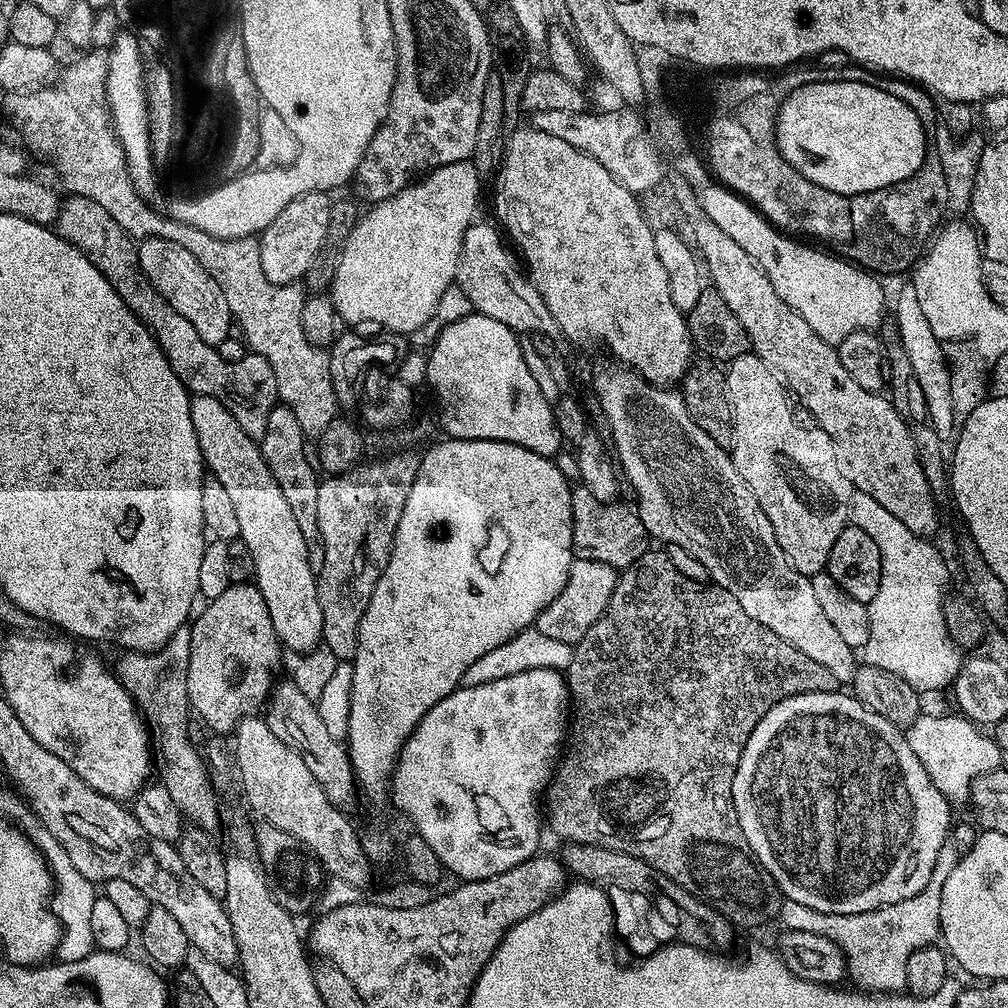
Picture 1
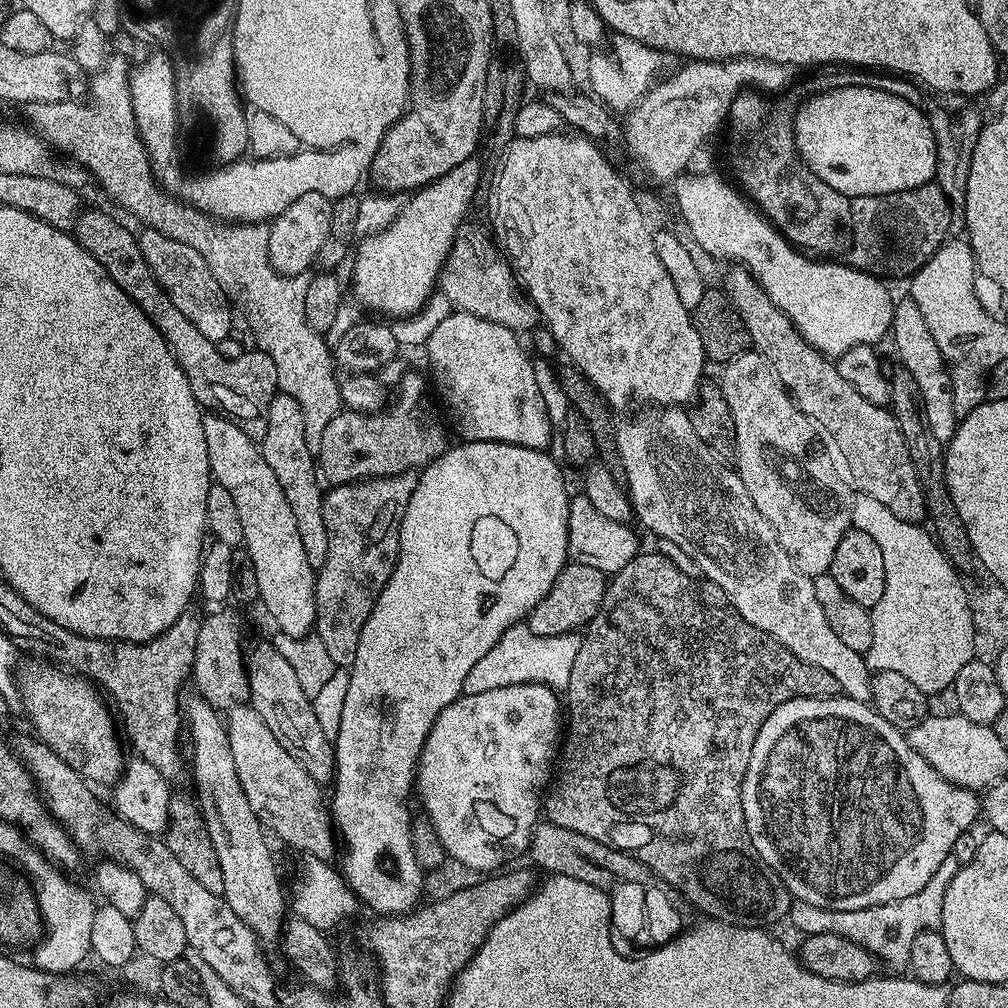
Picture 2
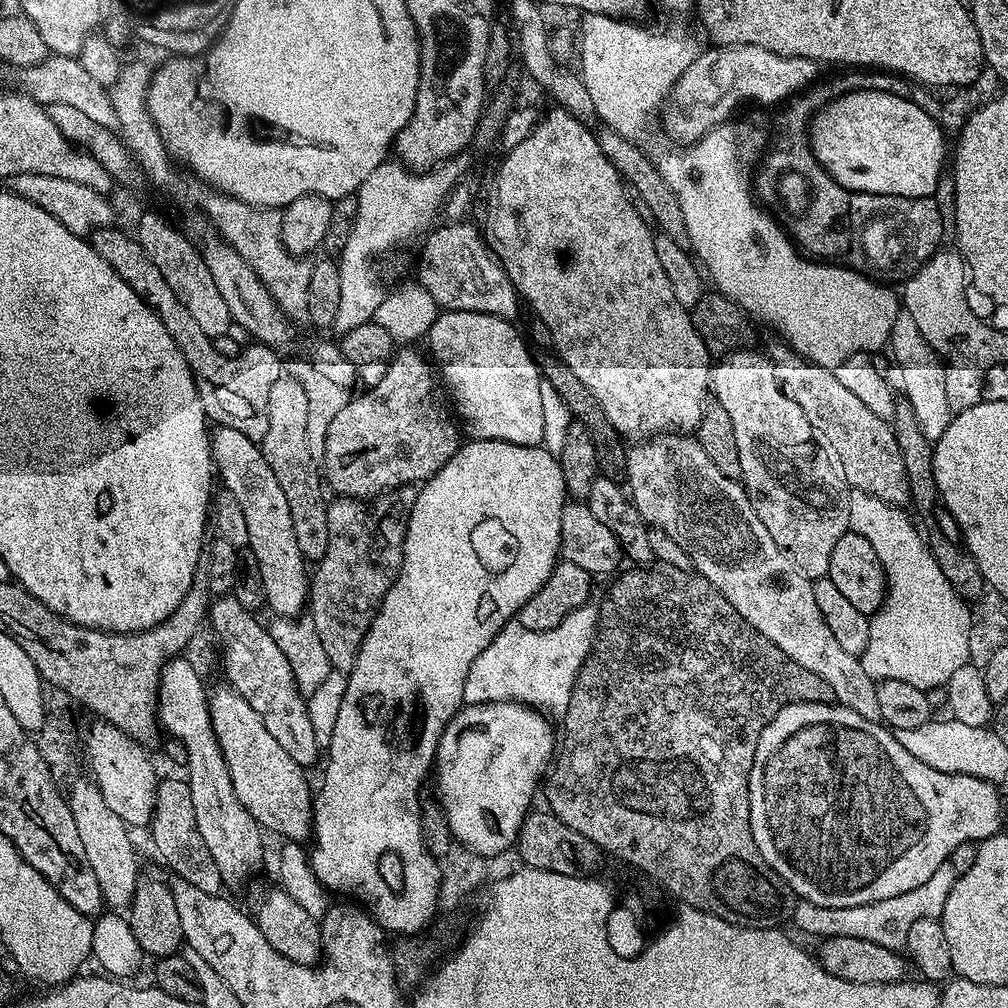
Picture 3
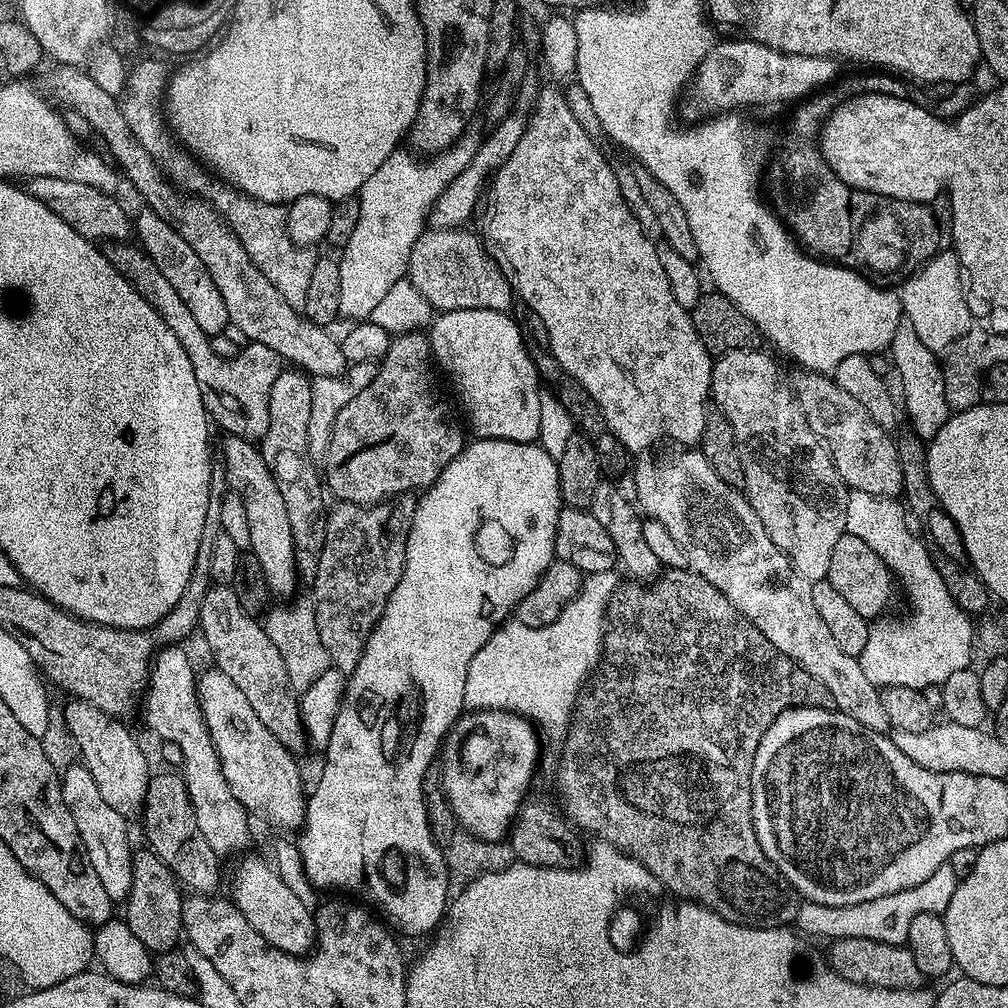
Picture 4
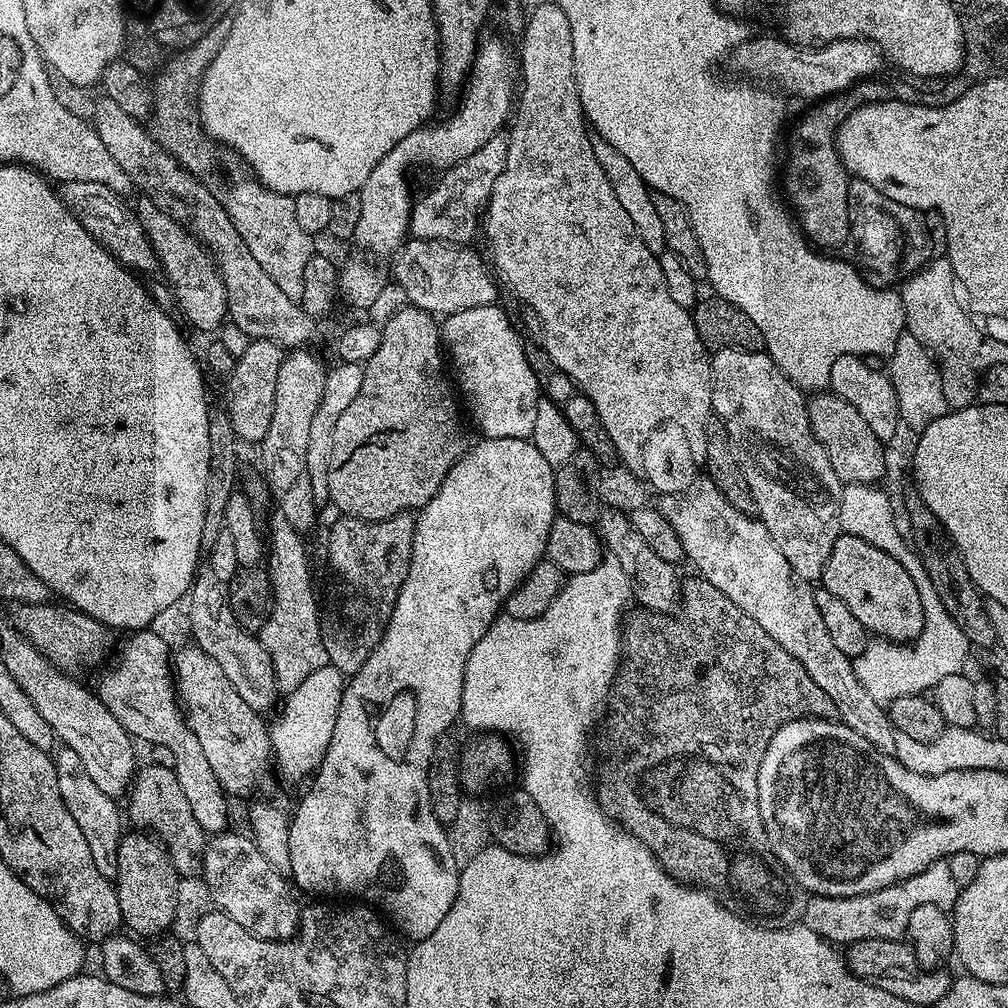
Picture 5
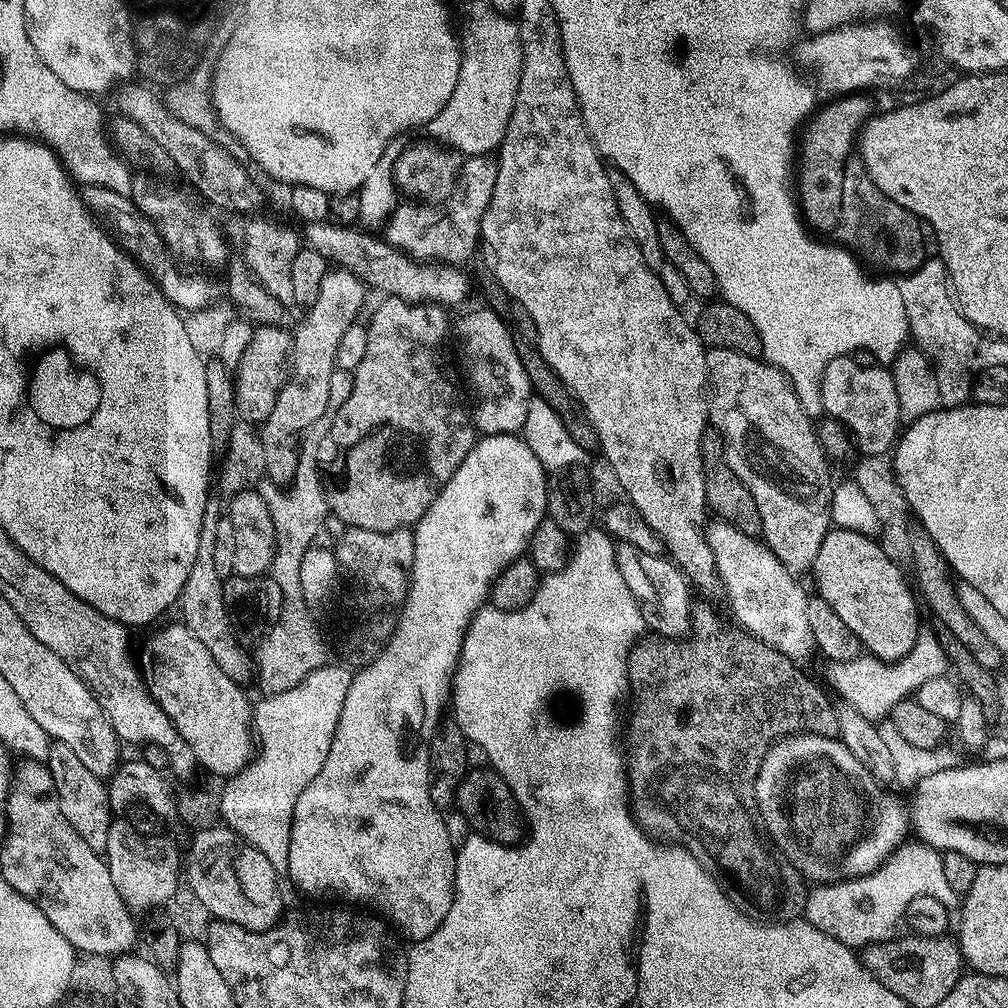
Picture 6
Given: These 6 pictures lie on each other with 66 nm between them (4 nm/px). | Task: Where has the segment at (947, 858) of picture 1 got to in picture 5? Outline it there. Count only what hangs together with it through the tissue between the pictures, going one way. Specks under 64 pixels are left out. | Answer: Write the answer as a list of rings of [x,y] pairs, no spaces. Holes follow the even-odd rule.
[[[947,859],[935,860],[933,864],[926,866],[918,874],[914,874],[905,880],[899,880],[897,884],[874,890],[870,894],[858,894],[857,896],[847,896],[846,898],[809,895],[804,907],[802,923],[810,930],[814,930],[814,934],[818,934],[822,939],[829,940],[831,944],[837,946],[847,946],[863,940],[898,940],[907,933],[910,914],[917,906],[933,904],[939,908],[951,910],[959,896],[960,889],[957,888],[954,877],[950,875],[950,866]]]

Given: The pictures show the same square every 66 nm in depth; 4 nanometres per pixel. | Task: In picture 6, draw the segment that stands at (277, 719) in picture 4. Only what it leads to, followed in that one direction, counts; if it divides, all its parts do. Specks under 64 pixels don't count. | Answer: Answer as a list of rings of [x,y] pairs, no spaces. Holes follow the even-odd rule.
[[[209,506],[204,512],[202,522],[202,534],[198,542],[198,554],[194,558],[194,566],[190,566],[190,578],[186,578],[186,586],[180,591],[178,609],[184,617],[182,623],[184,627],[190,629],[194,638],[210,650],[214,662],[218,662],[218,667],[226,678],[230,678],[238,685],[247,685],[247,680],[254,676],[254,660],[243,643],[238,639],[236,630],[232,626],[232,619],[228,616],[226,602],[224,601],[225,577],[218,574],[216,563],[214,562],[214,538],[218,538],[218,522],[222,519],[222,512],[216,506]]]

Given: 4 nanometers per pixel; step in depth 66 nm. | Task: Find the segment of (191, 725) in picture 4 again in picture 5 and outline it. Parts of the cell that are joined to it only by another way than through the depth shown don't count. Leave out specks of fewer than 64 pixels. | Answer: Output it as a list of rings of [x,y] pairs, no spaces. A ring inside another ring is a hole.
[[[136,630],[129,635],[132,637],[121,646],[120,653],[118,653],[119,648],[115,653],[115,656],[117,655],[116,668],[110,669],[101,678],[100,685],[95,685],[94,692],[131,737],[137,741],[145,740],[145,745],[148,746],[161,744],[167,749],[174,750],[174,771],[178,778],[178,786],[182,786],[182,790],[186,790],[186,798],[190,798],[190,810],[194,810],[194,818],[198,818],[198,822],[206,834],[219,834],[229,827],[228,803],[230,800],[224,787],[218,782],[218,774],[214,774],[214,769],[211,768],[206,753],[202,751],[202,745],[198,743],[198,738],[194,738],[194,734],[184,718],[182,705],[174,687],[174,660],[170,652],[168,656],[168,644],[158,633],[152,631]]]

